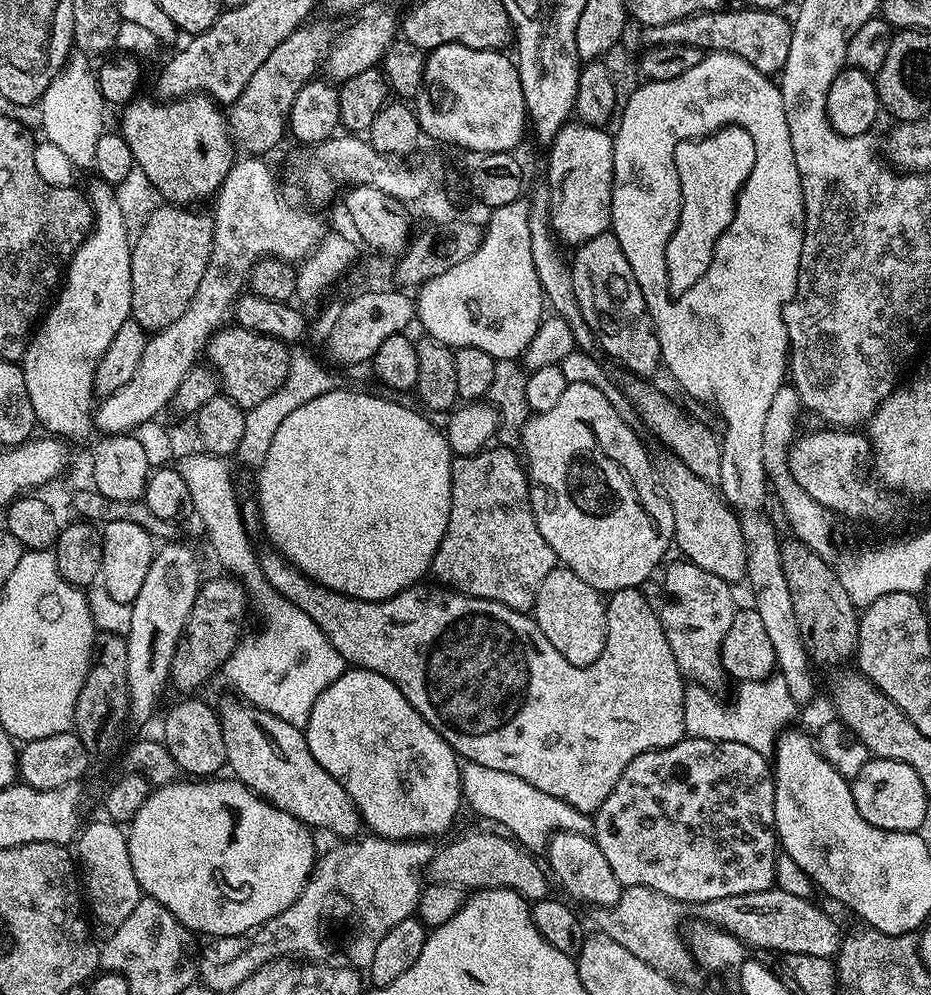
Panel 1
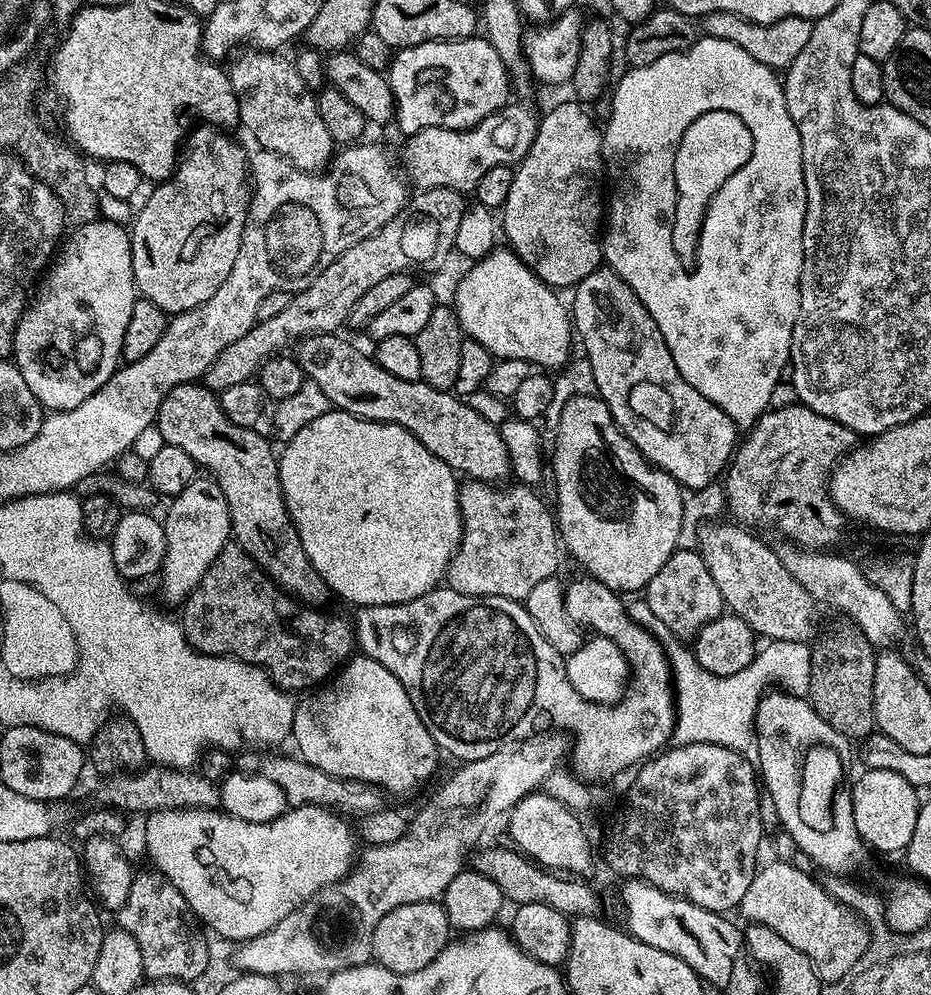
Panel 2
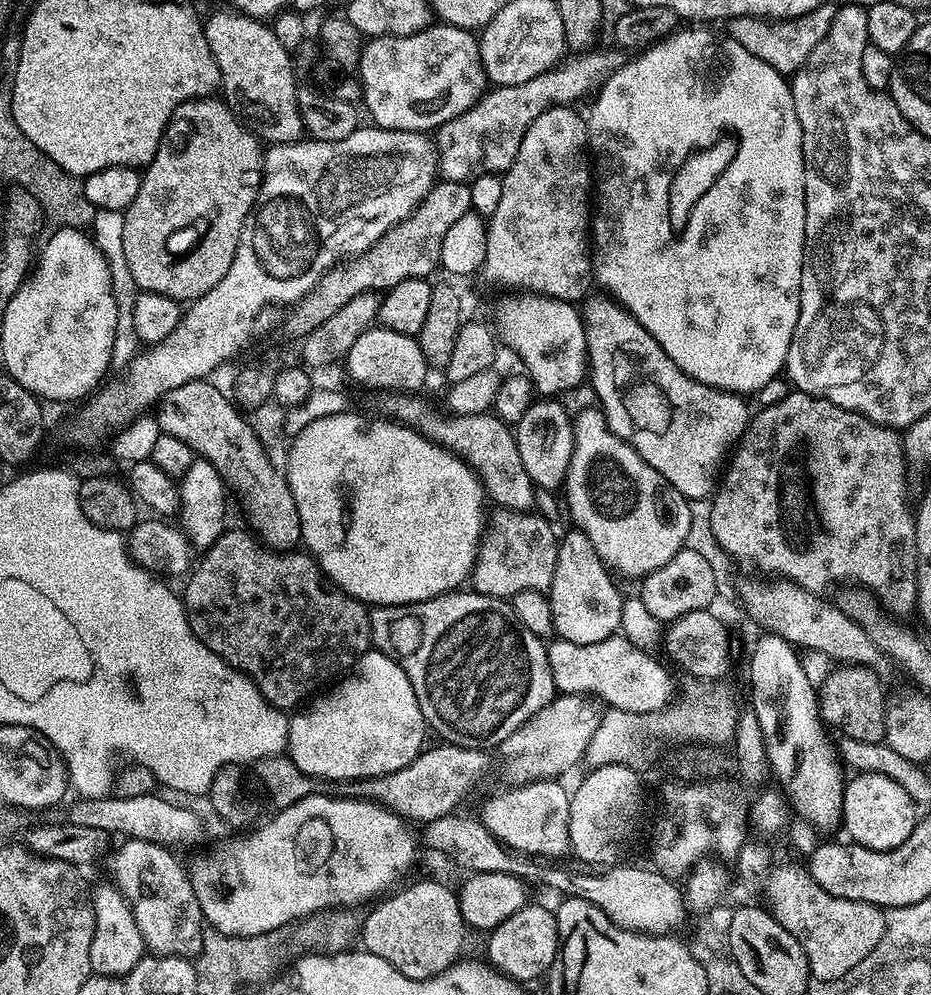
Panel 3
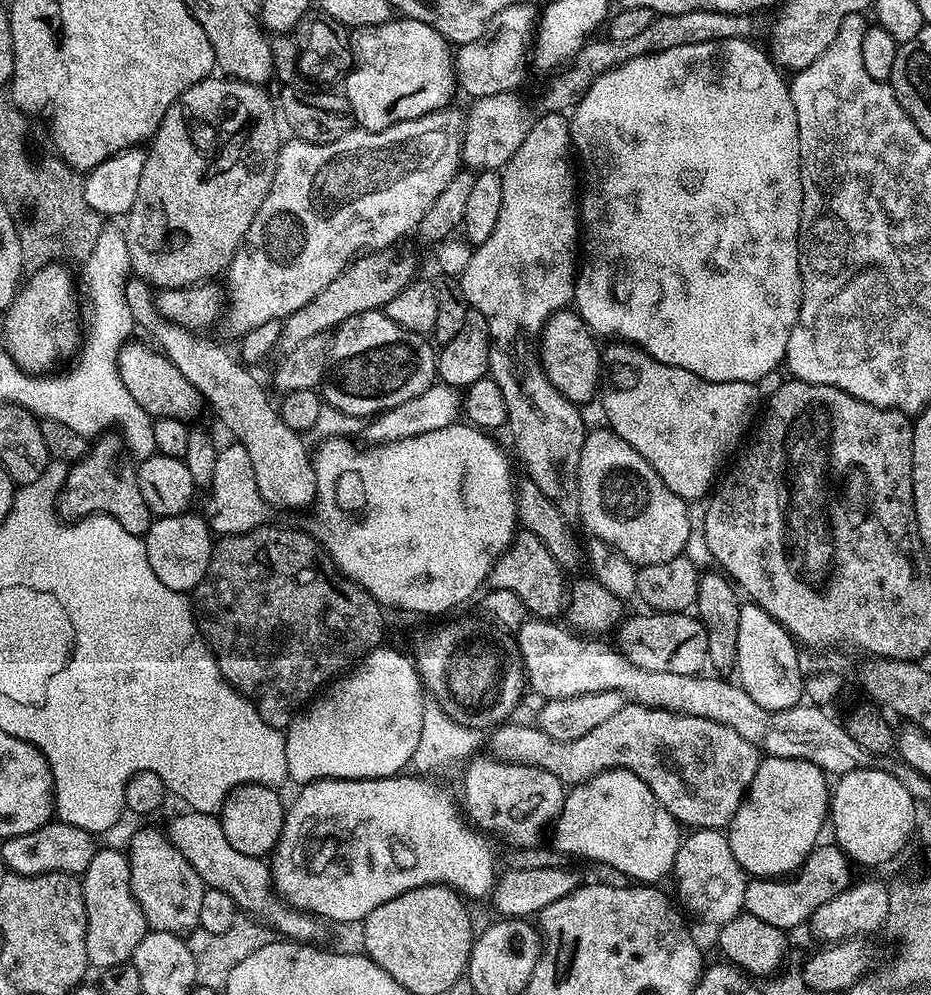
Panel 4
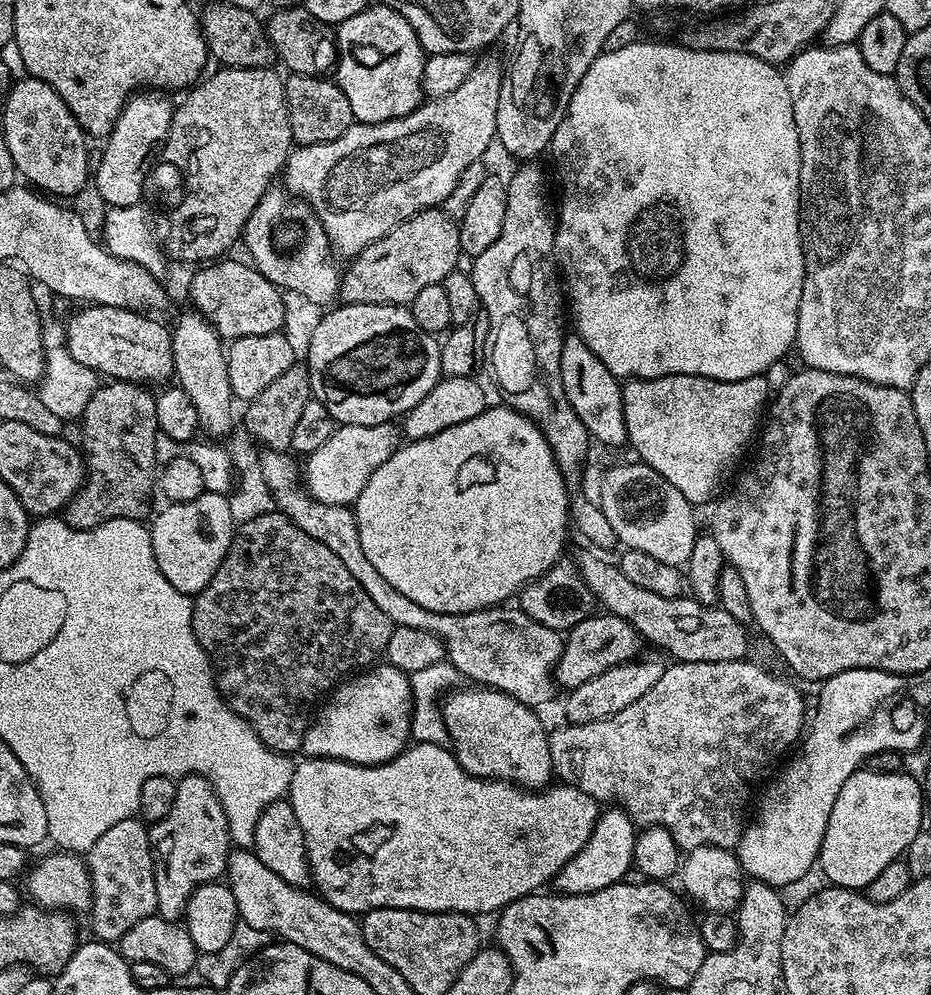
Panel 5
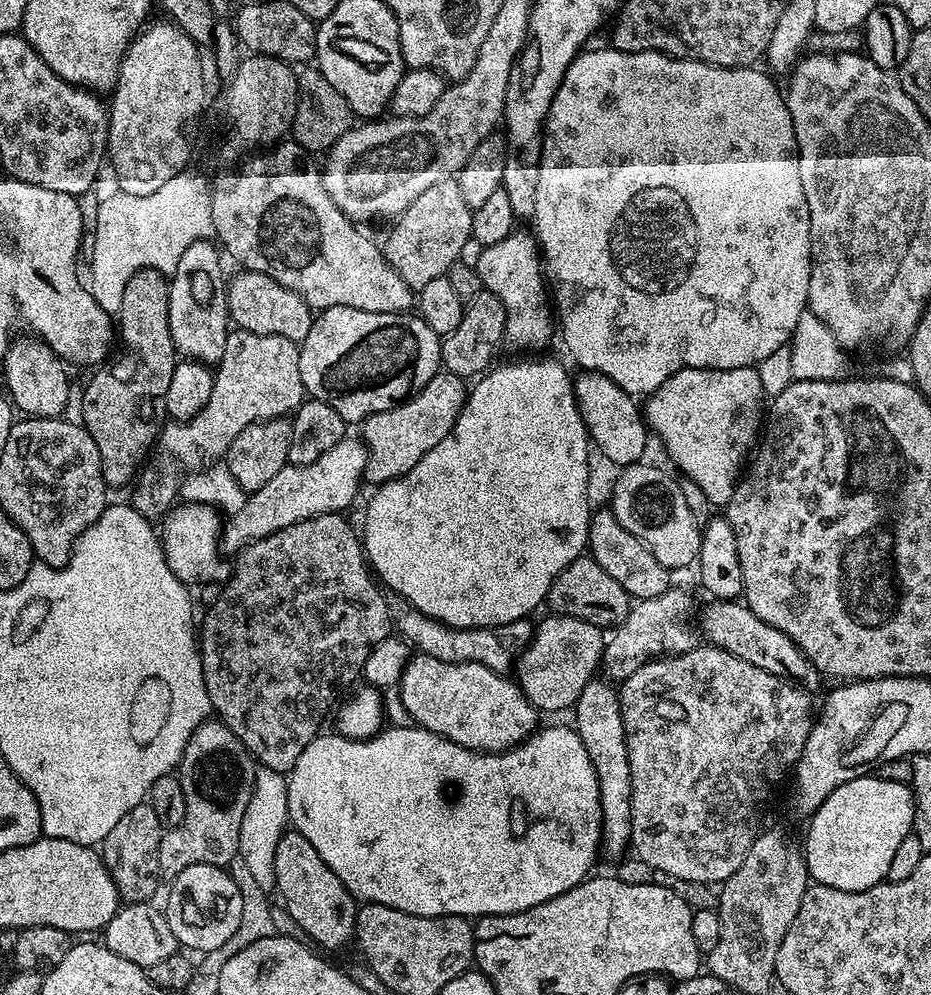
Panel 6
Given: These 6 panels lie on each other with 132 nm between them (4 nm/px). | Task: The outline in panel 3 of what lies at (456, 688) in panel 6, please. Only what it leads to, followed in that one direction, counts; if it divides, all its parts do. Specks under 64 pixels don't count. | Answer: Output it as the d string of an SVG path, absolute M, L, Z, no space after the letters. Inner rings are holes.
M549 778L525 783L524 788L504 788L484 804L482 821L507 849L531 856L556 858L570 848L570 792L560 782Z

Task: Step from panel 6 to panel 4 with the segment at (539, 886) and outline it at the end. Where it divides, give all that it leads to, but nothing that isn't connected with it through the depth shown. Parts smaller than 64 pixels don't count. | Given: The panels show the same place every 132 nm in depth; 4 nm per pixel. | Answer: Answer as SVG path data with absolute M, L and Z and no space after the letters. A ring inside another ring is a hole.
M613 768L611 772L603 772L587 780L585 784L575 785L565 795L564 805L555 818L551 832L558 851L565 852L568 856L585 856L588 860L609 864L622 875L629 876L632 879L629 881L639 882L644 886L655 885L660 882L656 880L662 879L664 875L667 877L673 871L675 855L678 854L682 841L681 825L664 809L662 802L654 798L650 786L646 786L646 782L638 778L638 774L625 768ZM397 774L395 776L383 776L377 780L314 780L299 789L296 801L291 801L290 807L284 814L284 829L280 840L276 843L274 855L270 860L270 867L274 873L274 883L277 891L288 900L293 907L303 908L317 918L325 921L337 920L340 924L352 924L363 922L377 906L382 902L390 902L390 898L398 898L398 894L406 894L415 888L422 888L427 884L444 884L447 888L455 888L461 896L487 897L491 893L497 879L496 856L488 845L489 837L483 831L477 830L466 819L461 805L443 788L443 783L435 784L435 779L425 778L420 774Z

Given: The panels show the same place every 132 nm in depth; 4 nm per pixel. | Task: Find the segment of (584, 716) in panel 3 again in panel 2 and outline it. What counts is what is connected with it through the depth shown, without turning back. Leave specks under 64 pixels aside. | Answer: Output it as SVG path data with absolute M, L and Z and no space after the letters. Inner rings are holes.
M548 730L543 734L529 736L526 740L519 740L516 744L507 744L505 748L499 748L494 754L486 754L486 758L461 763L460 769L429 798L428 805L416 817L411 817L408 829L402 838L388 845L365 847L353 863L352 871L343 880L318 890L318 894L302 902L298 910L286 914L286 918L282 918L278 926L266 930L266 934L258 934L254 938L243 941L234 952L237 969L241 973L253 976L285 978L284 976L321 975L320 977L323 977L325 974L341 972L347 968L369 963L372 960L374 926L378 926L378 922L382 922L382 918L386 918L390 910L398 910L398 906L406 906L410 902L439 901L443 897L446 886L450 886L450 882L454 882L456 875L465 867L466 857L481 843L479 840L483 838L484 831L500 815L501 819L511 812L513 806L522 797L537 791L552 772L565 763L569 752L569 737L563 731Z

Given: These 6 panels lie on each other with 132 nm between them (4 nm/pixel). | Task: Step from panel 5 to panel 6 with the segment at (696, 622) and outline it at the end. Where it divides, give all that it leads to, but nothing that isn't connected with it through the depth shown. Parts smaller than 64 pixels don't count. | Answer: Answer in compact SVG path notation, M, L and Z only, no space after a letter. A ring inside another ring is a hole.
M713 599L708 603L712 604L705 606L704 613L700 616L698 628L703 639L705 636L708 639L705 641L711 647L726 650L730 654L734 654L734 658L742 658L742 662L750 662L750 666L758 666L758 670L766 670L766 674L774 674L789 682L799 682L808 690L813 690L812 688L816 688L822 683L820 671L810 662L810 658L806 658L806 654L802 654L798 645L790 638L786 638L786 634L782 634L782 630L770 626L770 622L762 622L762 618L758 618L758 614L754 614L754 610L750 610L747 604L735 600L718 599Z

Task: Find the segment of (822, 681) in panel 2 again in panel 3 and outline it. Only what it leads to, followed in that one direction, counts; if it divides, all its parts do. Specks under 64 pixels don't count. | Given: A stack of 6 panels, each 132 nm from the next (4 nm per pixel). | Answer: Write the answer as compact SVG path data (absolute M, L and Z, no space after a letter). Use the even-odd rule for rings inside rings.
M840 666L833 670L824 684L818 688L821 721L828 728L832 727L836 734L846 738L854 738L854 742L883 744L889 701L884 700L884 688L880 685L880 680L876 675L877 673L867 666Z

